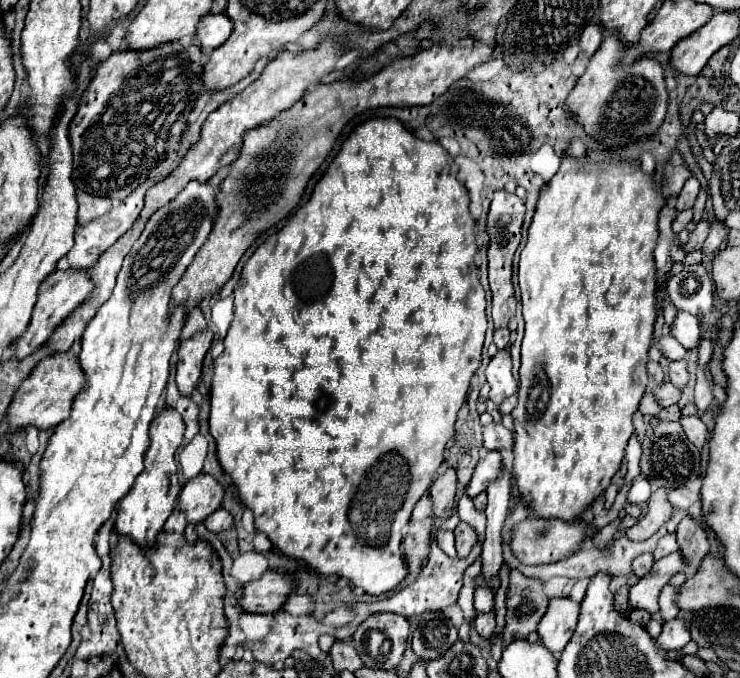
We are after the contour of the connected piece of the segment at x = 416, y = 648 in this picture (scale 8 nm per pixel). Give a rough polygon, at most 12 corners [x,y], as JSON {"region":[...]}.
{"region":[[441,612],[419,618],[413,652],[429,662],[445,654],[457,628]]}

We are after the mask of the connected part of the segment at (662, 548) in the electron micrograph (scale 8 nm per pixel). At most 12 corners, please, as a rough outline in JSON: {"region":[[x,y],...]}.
{"region":[[667,534],[653,550],[659,560],[677,550],[675,534]]}

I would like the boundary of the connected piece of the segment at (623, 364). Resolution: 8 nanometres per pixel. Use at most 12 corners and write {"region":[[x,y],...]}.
{"region":[[563,156],[519,258],[513,478],[609,486],[647,386],[661,184]]}

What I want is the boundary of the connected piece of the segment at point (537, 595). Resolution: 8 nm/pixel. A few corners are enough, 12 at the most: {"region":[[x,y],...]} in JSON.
{"region":[[509,572],[503,648],[535,632],[549,598],[539,580]]}

